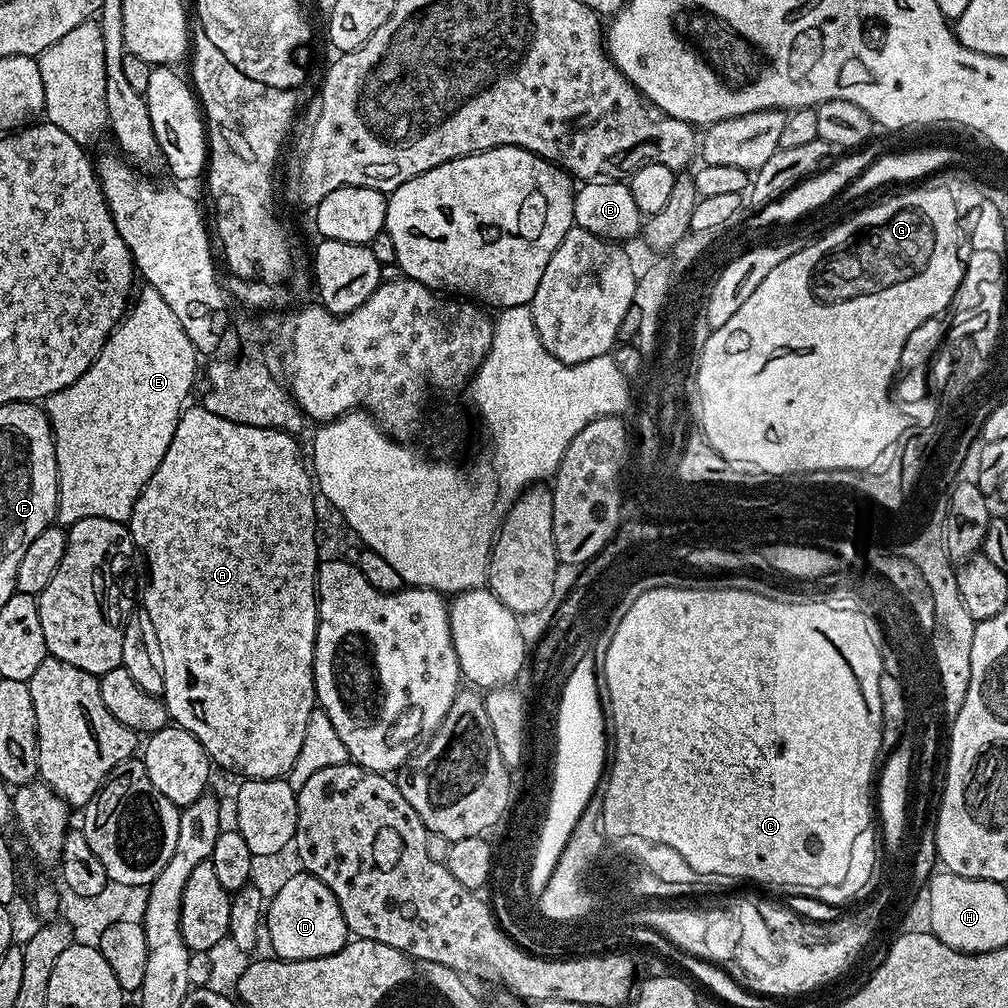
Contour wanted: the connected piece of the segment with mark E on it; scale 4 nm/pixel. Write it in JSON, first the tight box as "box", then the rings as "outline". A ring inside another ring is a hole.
{"box":[42,286,198,526],"outline":[[[144,286],[141,289],[140,297],[138,297],[138,292],[134,303],[125,312],[123,320],[117,324],[115,330],[109,334],[108,341],[105,342],[100,353],[94,358],[94,362],[88,367],[86,374],[82,374],[82,378],[78,378],[70,386],[50,394],[43,401],[42,407],[48,413],[48,421],[52,427],[54,450],[58,462],[60,489],[58,490],[58,502],[56,503],[55,523],[57,525],[71,526],[82,518],[110,518],[121,522],[128,521],[134,510],[134,502],[142,494],[146,482],[150,482],[154,470],[158,470],[158,462],[162,462],[162,458],[166,458],[166,446],[170,446],[170,438],[174,438],[178,418],[186,404],[184,399],[192,392],[192,383],[196,380],[196,359],[198,359],[196,347],[192,345],[190,338],[186,338],[186,330],[182,330],[182,322],[178,322],[174,310],[170,310],[170,306],[166,306],[166,298],[162,298],[162,294],[158,294],[158,290],[153,288]]]}

